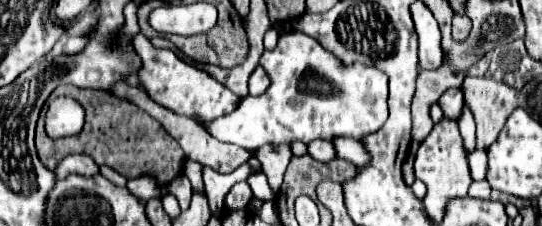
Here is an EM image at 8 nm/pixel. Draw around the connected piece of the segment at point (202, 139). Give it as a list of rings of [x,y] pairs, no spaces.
[[[121,83],[119,87],[113,89],[113,93],[115,93],[117,97],[121,97],[121,99],[127,99],[127,101],[135,103],[135,105],[141,107],[143,111],[147,111],[153,119],[157,119],[157,121],[165,127],[165,131],[167,131],[169,135],[173,135],[173,139],[175,139],[175,141],[181,145],[181,149],[185,151],[185,157],[191,159],[191,161],[199,161],[201,165],[207,165],[207,167],[211,167],[211,169],[215,169],[215,171],[219,171],[219,173],[231,173],[231,171],[235,171],[239,165],[243,165],[243,163],[251,157],[251,153],[245,151],[243,147],[235,147],[235,145],[229,145],[229,143],[221,143],[221,141],[217,141],[215,137],[211,137],[207,131],[203,131],[203,127],[199,127],[199,125],[193,123],[191,119],[181,117],[181,115],[175,115],[173,111],[155,105],[155,103],[151,101],[151,97],[149,97],[143,89],[135,89],[135,87],[129,87],[127,83]]]

